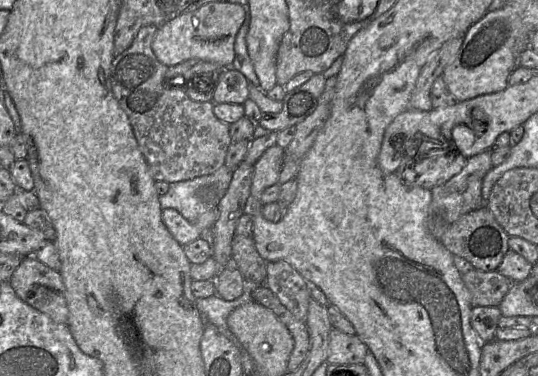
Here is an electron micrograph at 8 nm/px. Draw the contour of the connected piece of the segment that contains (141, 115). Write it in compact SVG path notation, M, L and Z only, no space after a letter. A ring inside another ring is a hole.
M147 25L140 28L130 47L114 56L111 66L111 87L114 97L128 116L151 176L155 181L165 181L170 184L217 171L225 165L225 157L232 140L229 133L230 125L215 116L213 102L193 101L185 89L166 86L164 77L168 67L156 58L152 50L152 41L158 26Z

